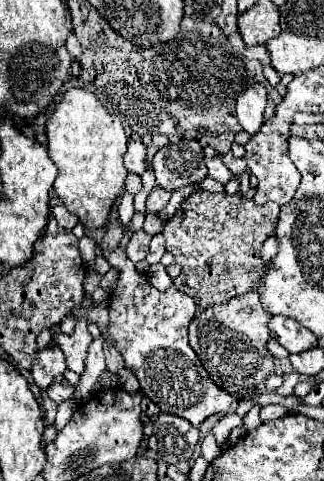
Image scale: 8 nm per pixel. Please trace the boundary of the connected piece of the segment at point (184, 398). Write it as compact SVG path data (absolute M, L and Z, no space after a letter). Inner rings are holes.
M117 249L115 253L103 253L103 257L119 271L119 283L109 299L109 331L115 337L115 347L125 359L125 367L135 373L135 377L141 383L141 391L145 397L149 397L163 413L171 413L177 417L187 419L191 425L199 425L207 417L215 413L223 413L229 409L229 405L237 399L237 395L227 393L221 389L205 371L203 363L199 361L197 353L191 349L187 339L187 325L195 315L195 303L189 295L179 293L175 287L167 291L155 289L149 279L143 273L137 273L135 265L127 259L123 249Z

